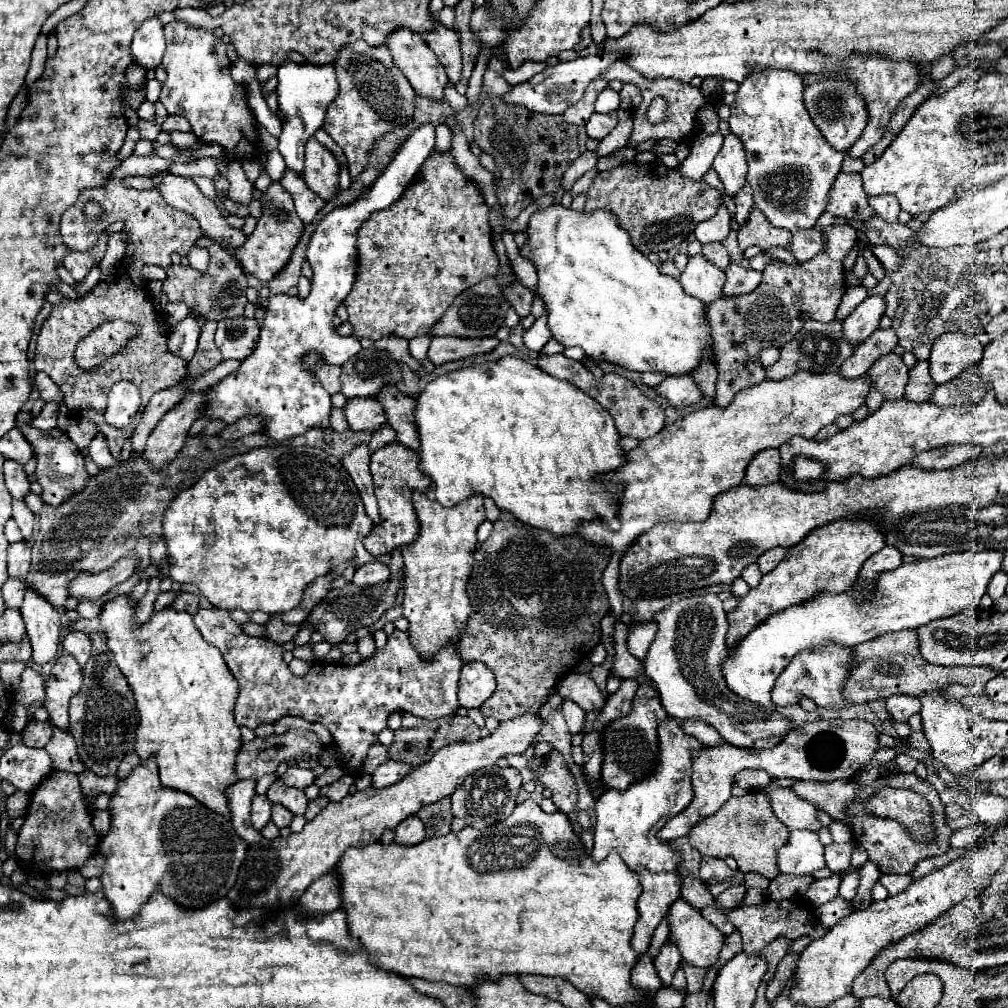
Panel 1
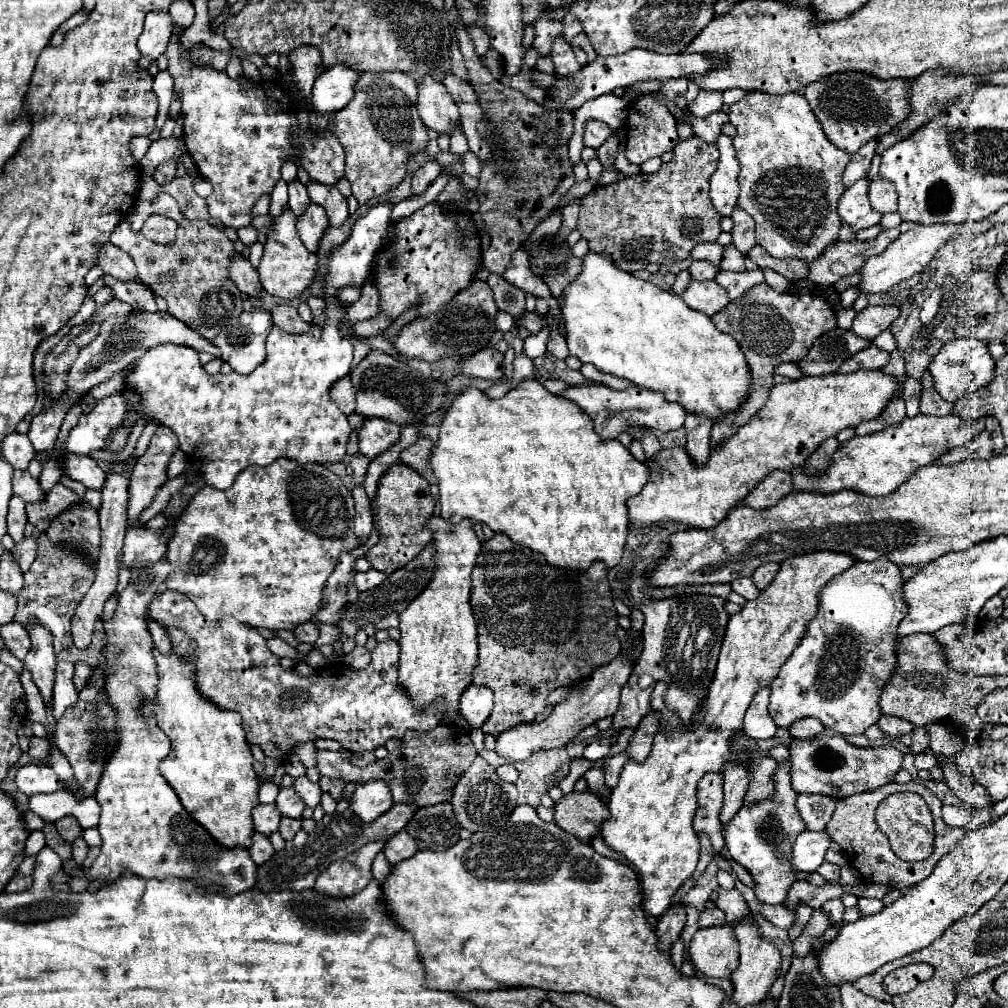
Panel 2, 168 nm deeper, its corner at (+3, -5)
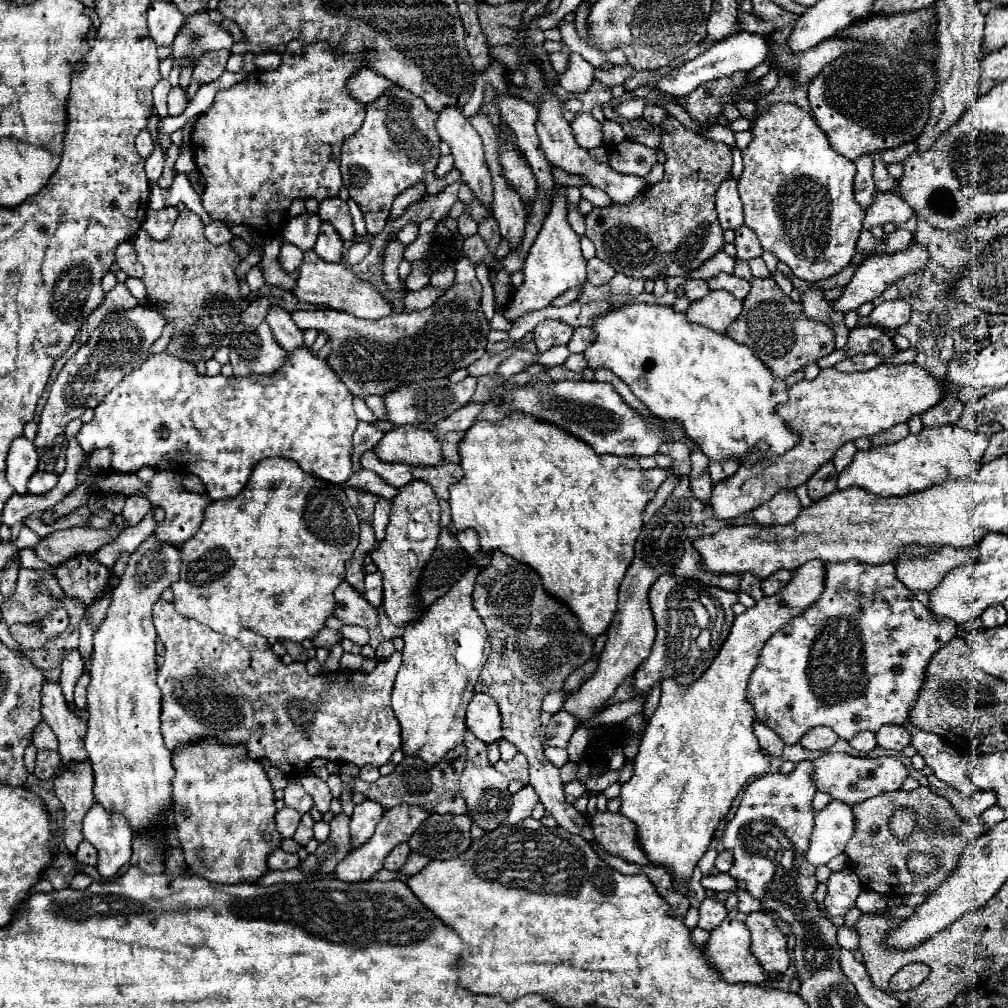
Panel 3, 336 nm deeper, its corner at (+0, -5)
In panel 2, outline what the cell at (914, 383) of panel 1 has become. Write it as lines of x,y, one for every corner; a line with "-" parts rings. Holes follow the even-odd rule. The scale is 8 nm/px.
925,372
925,376
921,378
921,386
923,386
923,394
921,394
921,414
929,414
929,416
949,416
953,412
953,404
943,400
933,386
933,376
929,372

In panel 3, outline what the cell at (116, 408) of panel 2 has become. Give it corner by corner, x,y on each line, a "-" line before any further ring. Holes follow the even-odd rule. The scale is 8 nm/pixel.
300,346
300,348
292,350
290,354
286,354
284,368
280,368
280,372
272,372
272,376
246,376
246,378
236,378
236,376
226,378
222,374
218,374
216,378
202,376
202,374
198,374
196,364
192,364
188,360
180,360
180,358
168,354
168,352
160,352
160,354
150,356
142,366
132,370
128,376
124,376
124,380
112,392
108,392
108,396
94,408
94,418
90,422
82,424
76,438
78,438
78,444
84,448
84,452
88,452
88,454
92,450
98,450
98,448
108,448
112,452
112,470
114,472
134,472
134,470
148,464
156,470
176,470
176,472
196,474
204,482
206,492
212,500
236,496
246,486
252,468
260,460
272,458
272,456
294,460
294,462
298,462
298,466
304,472
310,472
312,476
322,478
322,480
332,482
332,484
342,484
352,474
352,458
350,458
352,456
352,434
354,434
356,424
358,424
358,418
352,410
352,398
354,398
352,392
348,392
348,388
336,376
336,370
332,370
332,366
328,364
328,358
320,358
308,346

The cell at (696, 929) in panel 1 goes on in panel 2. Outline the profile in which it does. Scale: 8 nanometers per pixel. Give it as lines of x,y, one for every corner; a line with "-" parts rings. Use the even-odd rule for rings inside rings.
733,926
699,928
689,942
693,966
707,978
731,978
739,966
739,940

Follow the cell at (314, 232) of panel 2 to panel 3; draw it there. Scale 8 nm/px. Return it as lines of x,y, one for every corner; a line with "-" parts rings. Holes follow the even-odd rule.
322,222
322,226
320,226
320,234
316,238
314,252
326,262
342,260
342,240
340,240
338,232
328,222

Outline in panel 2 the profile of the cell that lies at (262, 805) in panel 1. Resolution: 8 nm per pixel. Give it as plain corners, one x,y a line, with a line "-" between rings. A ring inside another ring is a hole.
259,804
253,810
253,822
255,822
255,830
269,836
273,832
279,830
279,822
281,822
281,812
277,810
275,804

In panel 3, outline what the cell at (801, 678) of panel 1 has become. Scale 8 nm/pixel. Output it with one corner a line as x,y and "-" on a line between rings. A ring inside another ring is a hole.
858,560
826,564
826,586
820,596
802,616
790,620
764,646
758,666
748,684
748,698
754,704
756,720
770,726
786,744
796,744
802,734
814,726
832,728
842,740
854,738
862,730
876,732
884,724
902,724
912,734
912,746
934,770
936,778
950,784
952,790
972,796
978,790
968,778
970,758
960,754
942,736
922,732
908,722
908,710
924,682
924,670
932,654
952,640
958,626
952,620
934,622
930,610
900,584
896,568
888,564
864,564

